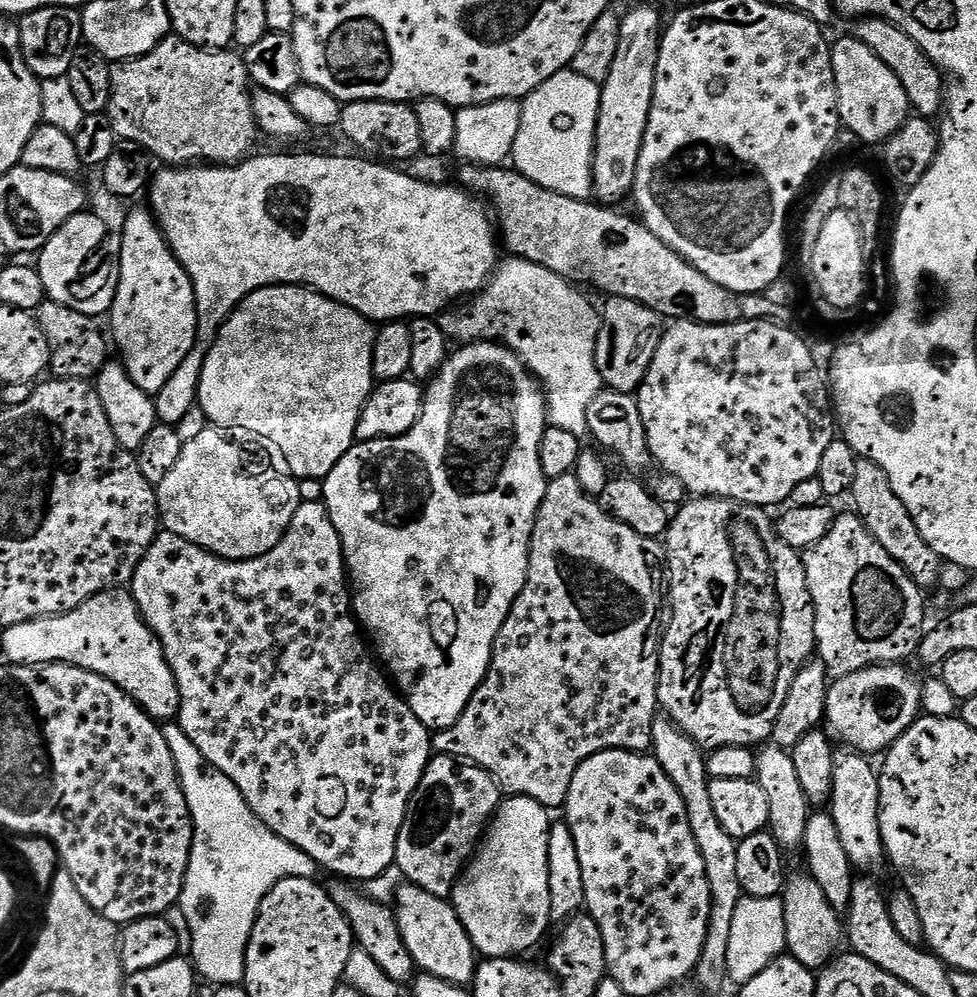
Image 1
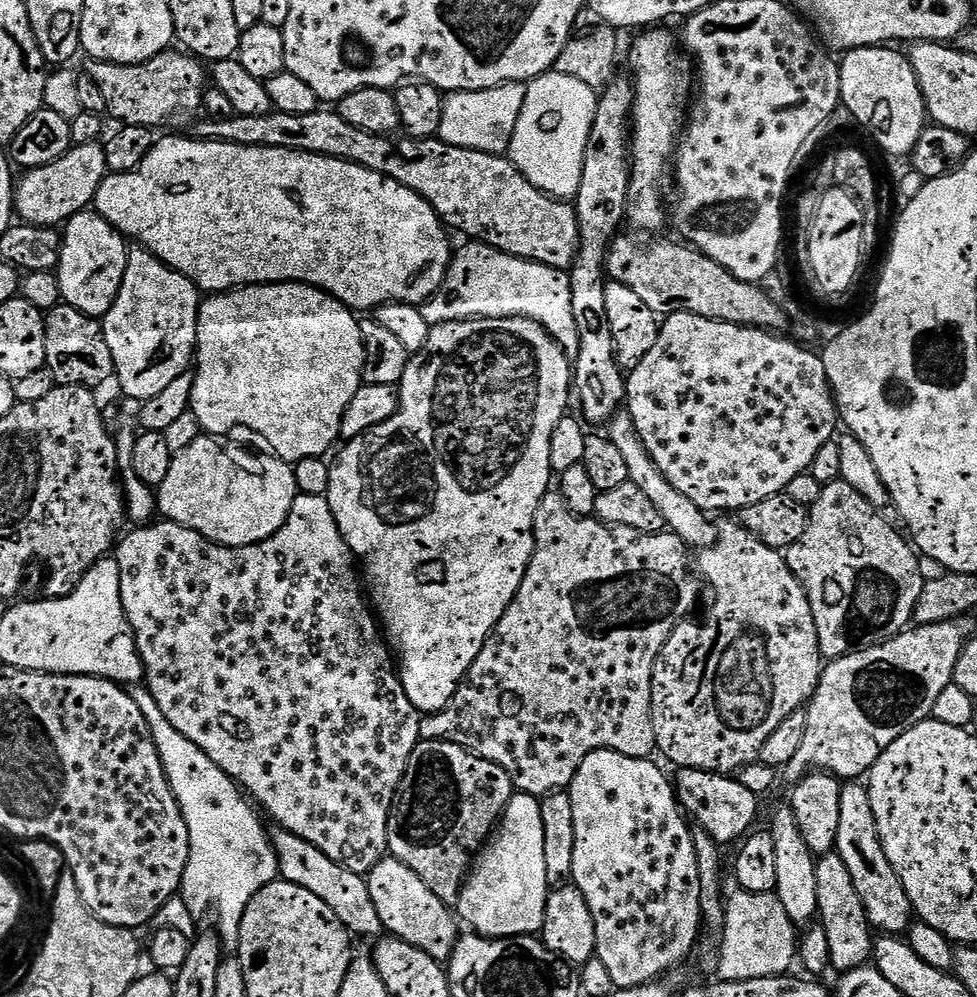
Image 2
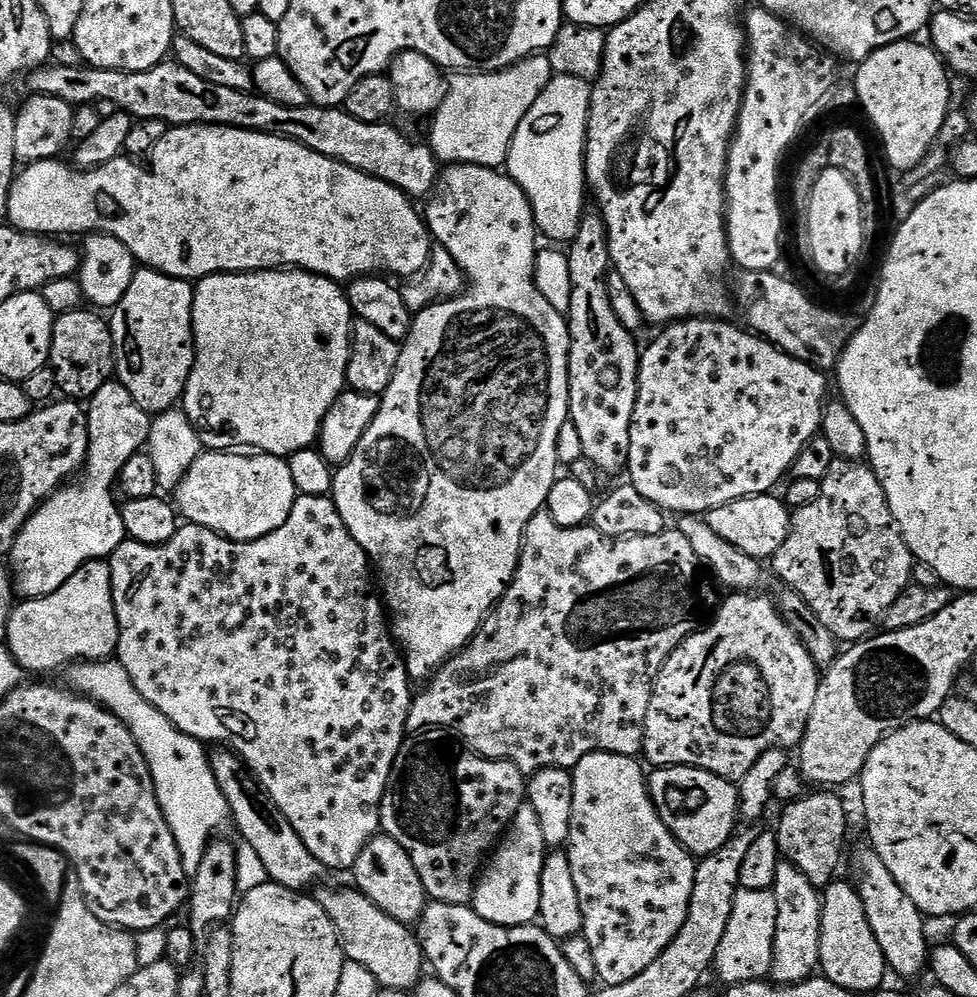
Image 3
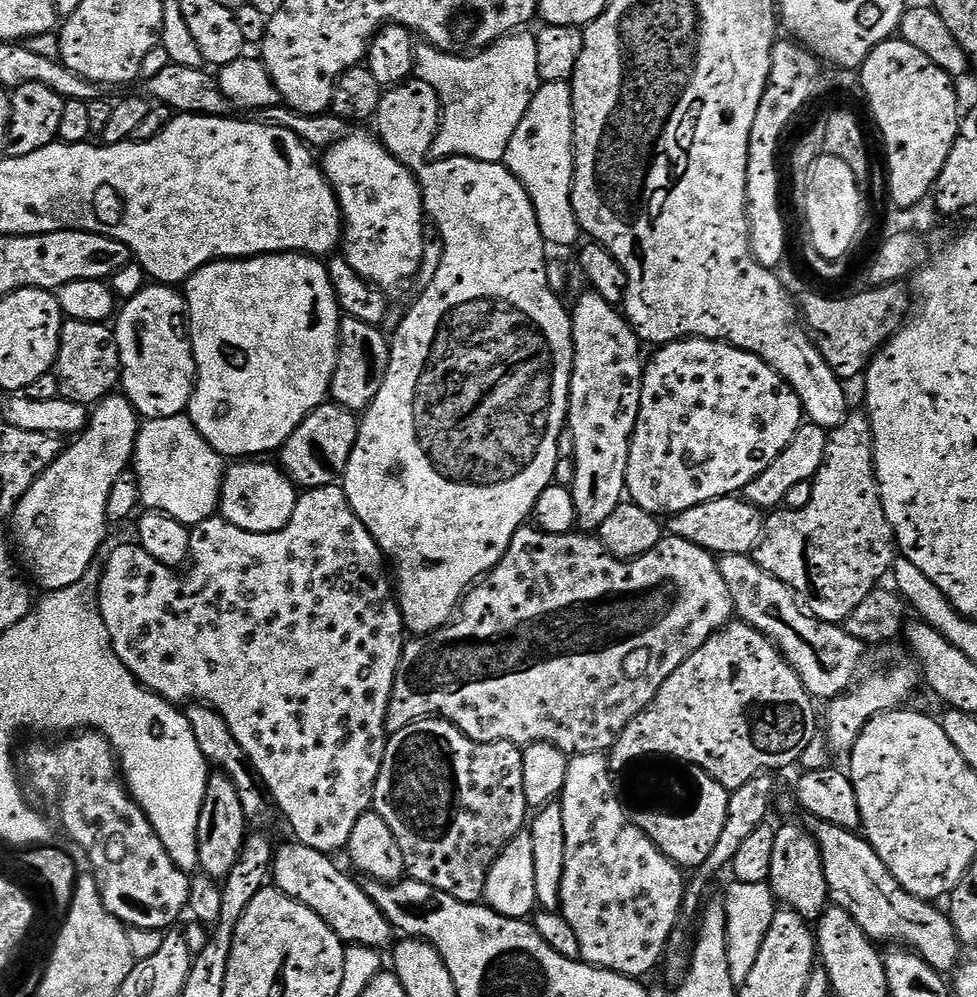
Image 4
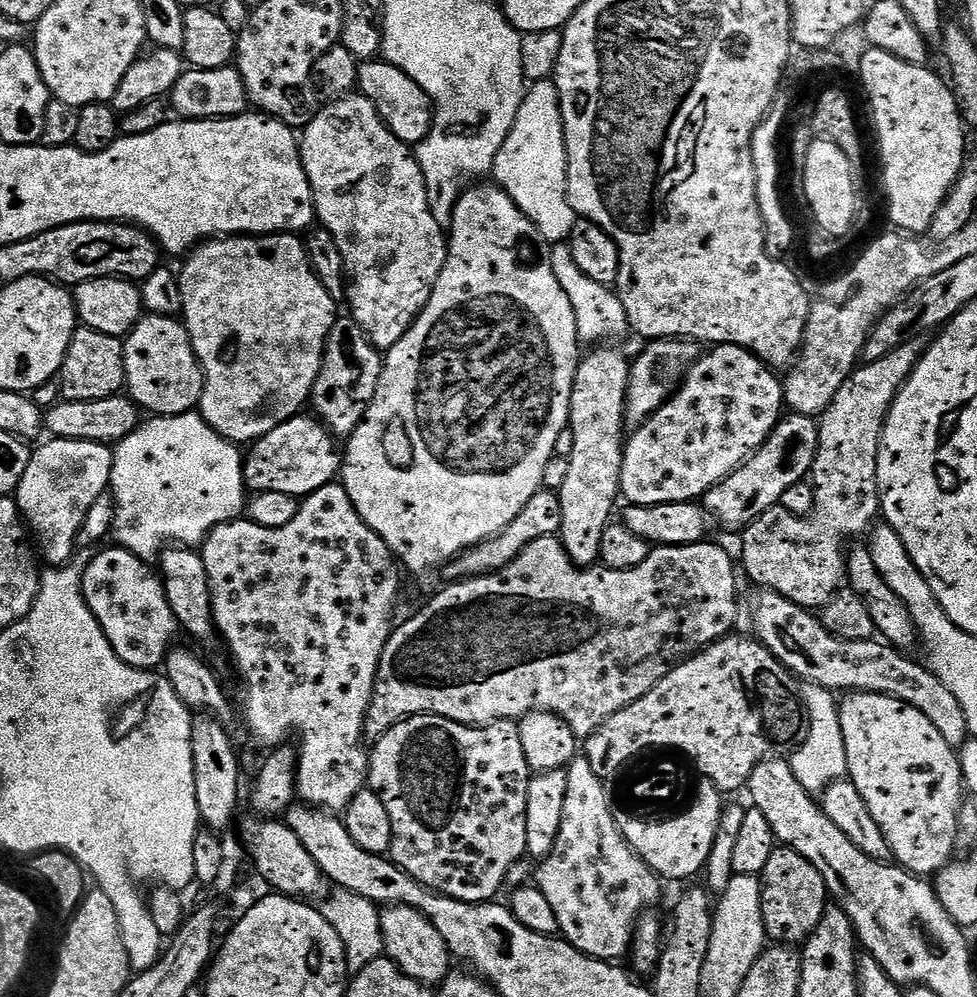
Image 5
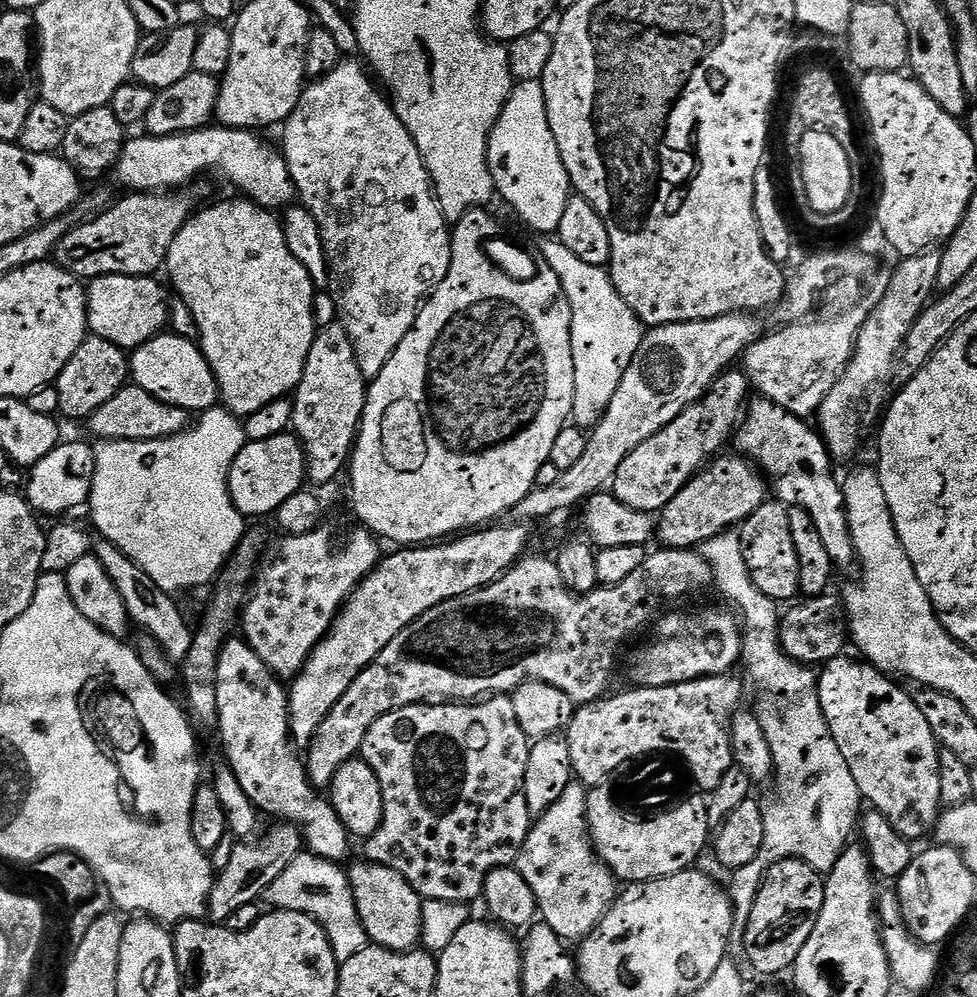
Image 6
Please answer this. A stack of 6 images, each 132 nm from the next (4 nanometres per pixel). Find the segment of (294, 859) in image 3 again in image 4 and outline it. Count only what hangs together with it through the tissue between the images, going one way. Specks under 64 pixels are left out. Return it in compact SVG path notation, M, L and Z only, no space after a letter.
M192 702L187 705L186 715L190 722L190 730L194 730L194 738L198 738L198 750L202 750L205 760L213 769L225 772L234 782L234 788L238 790L238 798L242 798L242 810L250 822L256 822L263 816L274 812L274 804L270 799L256 767L250 762L246 750L238 746L238 738L230 734L230 726L226 726L226 718L215 712L209 704Z

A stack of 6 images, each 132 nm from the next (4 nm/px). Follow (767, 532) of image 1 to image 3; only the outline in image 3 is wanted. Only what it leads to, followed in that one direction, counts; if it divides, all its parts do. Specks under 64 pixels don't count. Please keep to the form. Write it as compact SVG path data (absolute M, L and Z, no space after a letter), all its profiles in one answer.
M732 594L729 600L716 612L709 628L701 627L699 630L687 636L670 654L670 658L662 666L662 670L656 679L656 685L650 698L650 710L646 710L646 726L644 727L643 759L649 760L652 768L671 768L683 766L686 768L700 768L715 776L721 776L724 780L738 782L766 754L771 748L783 748L792 750L799 745L804 737L806 726L810 722L810 710L814 710L814 698L818 698L818 686L822 675L821 669L814 662L807 644L792 629L791 624L784 618L783 611L778 607L777 601L768 596L752 596L756 594Z

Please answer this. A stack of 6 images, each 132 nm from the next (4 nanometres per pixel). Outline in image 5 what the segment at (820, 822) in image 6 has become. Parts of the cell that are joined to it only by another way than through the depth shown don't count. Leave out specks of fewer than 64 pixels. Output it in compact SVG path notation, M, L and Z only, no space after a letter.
M809 683L803 685L802 703L806 713L806 735L802 743L791 753L790 763L794 770L794 778L802 782L805 790L813 794L820 794L835 780L843 780L848 774L840 706L837 697L829 688Z

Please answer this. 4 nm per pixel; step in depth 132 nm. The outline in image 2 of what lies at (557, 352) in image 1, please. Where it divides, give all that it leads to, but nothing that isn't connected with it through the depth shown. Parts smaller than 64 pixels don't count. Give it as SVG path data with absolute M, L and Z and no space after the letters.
M464 242L452 253L442 286L419 305L428 325L450 320L472 320L486 316L525 316L541 324L575 358L580 353L580 331L574 320L572 277L567 271L551 268L533 260L523 260L492 248L489 244Z

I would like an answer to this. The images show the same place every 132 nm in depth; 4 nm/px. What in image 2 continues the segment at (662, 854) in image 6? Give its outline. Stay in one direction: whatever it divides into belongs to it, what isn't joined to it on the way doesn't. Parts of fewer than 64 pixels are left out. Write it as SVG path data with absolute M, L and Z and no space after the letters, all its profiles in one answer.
M693 768L683 769L677 771L675 774L677 776L674 776L674 787L681 809L693 821L696 819L695 823L699 827L705 828L717 844L727 846L727 844L734 843L733 845L735 845L737 842L743 841L753 831L754 825L752 823L756 820L756 804L758 804L758 798L750 790L746 790L746 786L742 786L739 779L719 772L699 772Z

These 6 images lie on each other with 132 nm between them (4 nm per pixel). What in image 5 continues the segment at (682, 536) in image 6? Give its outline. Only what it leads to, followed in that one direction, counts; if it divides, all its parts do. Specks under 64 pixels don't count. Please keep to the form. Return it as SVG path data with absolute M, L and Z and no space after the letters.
M785 415L754 455L704 495L702 507L722 527L743 530L763 512L777 507L782 494L811 473L813 464L818 460L816 452L820 451L819 423L811 416Z

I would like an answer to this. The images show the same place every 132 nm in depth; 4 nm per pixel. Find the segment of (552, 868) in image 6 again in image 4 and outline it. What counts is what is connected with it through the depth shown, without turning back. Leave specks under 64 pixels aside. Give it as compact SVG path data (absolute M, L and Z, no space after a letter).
M595 752L569 759L566 786L560 791L562 823L566 829L566 870L562 870L560 915L570 922L578 938L580 959L598 968L609 968L623 976L644 978L669 947L672 933L682 917L684 907L685 873L652 839L636 825L635 819L624 809L616 793L612 765L607 755Z

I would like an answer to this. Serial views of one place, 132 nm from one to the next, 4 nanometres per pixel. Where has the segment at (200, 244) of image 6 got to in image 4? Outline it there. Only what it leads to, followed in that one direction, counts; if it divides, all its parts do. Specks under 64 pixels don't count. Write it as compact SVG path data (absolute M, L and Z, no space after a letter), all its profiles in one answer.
M271 252L265 256L247 256L244 260L211 260L202 266L182 285L186 305L186 327L192 341L196 359L196 389L186 415L202 434L207 444L225 458L264 458L267 452L275 453L302 426L302 422L318 405L329 399L336 363L340 357L340 303L336 301L334 286L328 277L328 266L323 259L302 252Z

